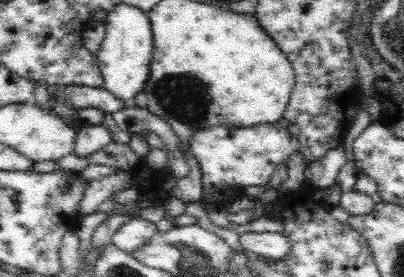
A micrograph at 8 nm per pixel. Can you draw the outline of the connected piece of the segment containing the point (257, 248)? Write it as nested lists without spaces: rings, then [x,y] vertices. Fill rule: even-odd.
[[[244,232],[239,235],[239,243],[249,253],[263,255],[269,260],[285,257],[292,248],[281,232]]]

